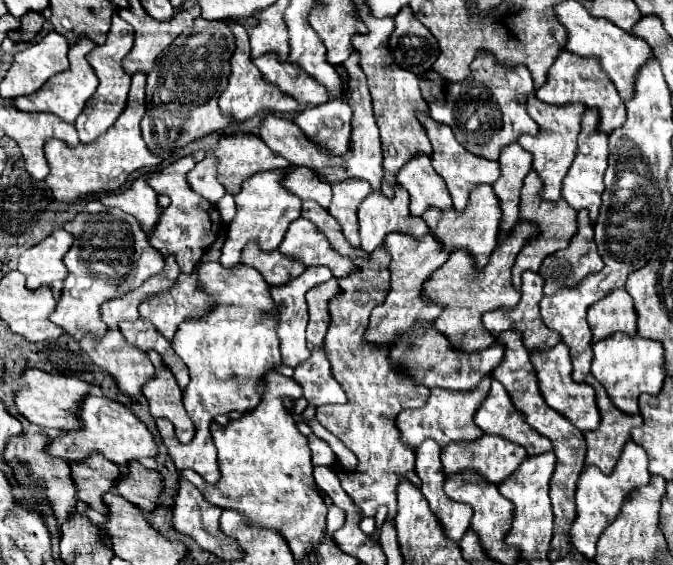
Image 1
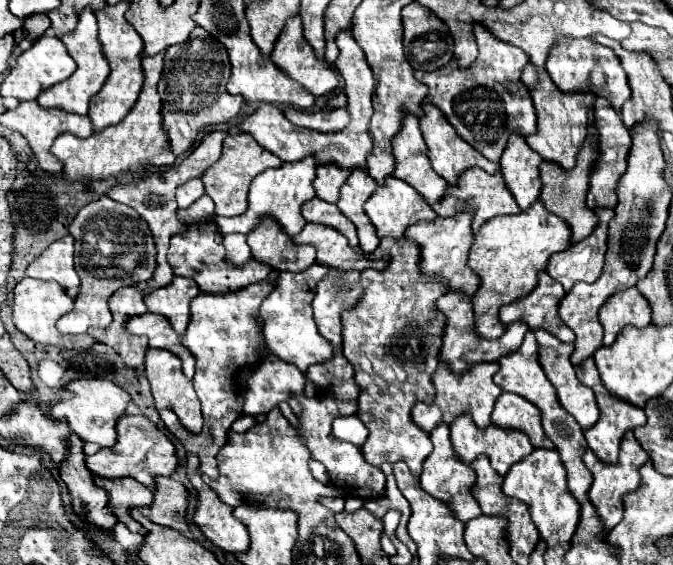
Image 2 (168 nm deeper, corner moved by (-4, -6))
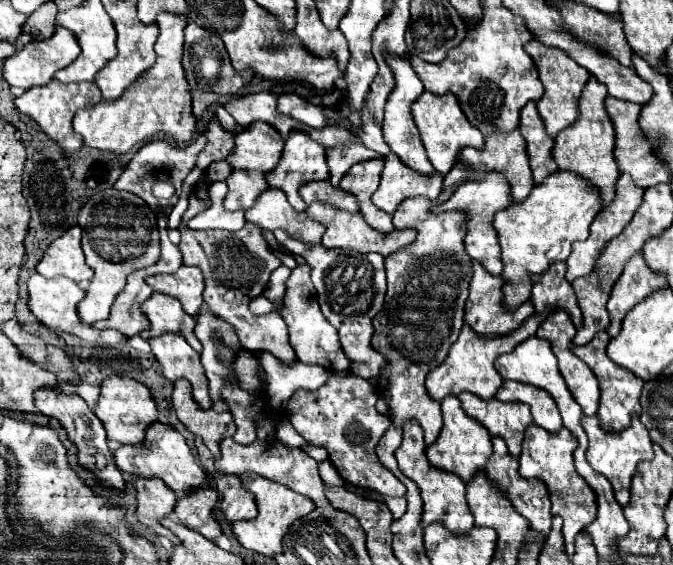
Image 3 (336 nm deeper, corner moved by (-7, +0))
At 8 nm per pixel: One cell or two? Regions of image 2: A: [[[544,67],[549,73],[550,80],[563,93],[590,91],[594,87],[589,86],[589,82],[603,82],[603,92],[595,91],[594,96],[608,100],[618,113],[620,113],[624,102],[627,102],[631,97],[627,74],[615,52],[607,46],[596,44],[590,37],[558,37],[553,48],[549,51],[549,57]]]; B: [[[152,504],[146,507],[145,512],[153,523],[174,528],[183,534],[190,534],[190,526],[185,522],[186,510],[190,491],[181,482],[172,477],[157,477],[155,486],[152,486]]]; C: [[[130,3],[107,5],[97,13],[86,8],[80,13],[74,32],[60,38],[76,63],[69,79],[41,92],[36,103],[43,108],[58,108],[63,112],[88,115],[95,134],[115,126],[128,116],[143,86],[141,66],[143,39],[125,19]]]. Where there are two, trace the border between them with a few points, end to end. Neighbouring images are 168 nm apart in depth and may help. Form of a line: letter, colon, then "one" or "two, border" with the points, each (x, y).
A: one
B: one
C: two, border (96, 13), (98, 41), (109, 73), (102, 86), (90, 99), (88, 114)

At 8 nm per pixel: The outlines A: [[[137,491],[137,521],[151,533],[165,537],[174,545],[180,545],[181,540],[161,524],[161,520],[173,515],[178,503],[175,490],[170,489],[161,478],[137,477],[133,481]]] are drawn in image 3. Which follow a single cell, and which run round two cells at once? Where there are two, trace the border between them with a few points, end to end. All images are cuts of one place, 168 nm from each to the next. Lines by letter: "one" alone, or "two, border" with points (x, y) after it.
A: one

